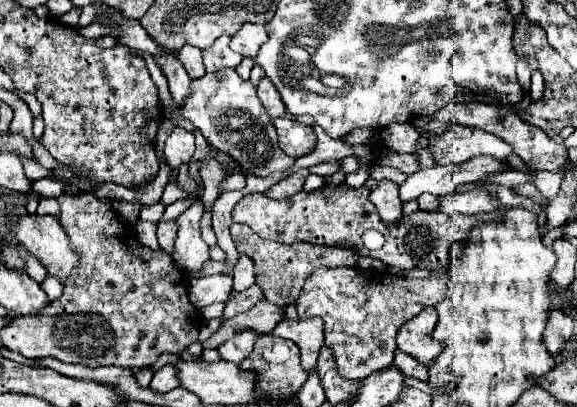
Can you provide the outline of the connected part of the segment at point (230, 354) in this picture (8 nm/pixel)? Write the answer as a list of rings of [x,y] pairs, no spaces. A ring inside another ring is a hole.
[[[242,330],[242,332],[236,334],[234,338],[226,340],[226,342],[218,348],[218,352],[220,352],[220,356],[222,356],[224,360],[234,362],[234,364],[240,364],[246,356],[250,356],[250,352],[252,352],[254,342],[256,342],[258,336],[260,336],[260,334],[254,332],[254,330]]]

